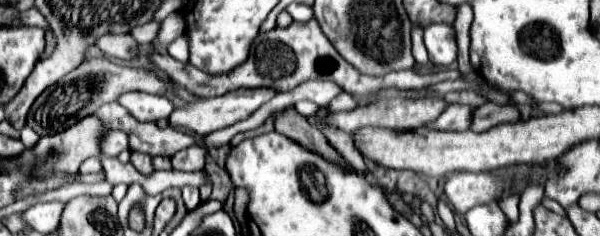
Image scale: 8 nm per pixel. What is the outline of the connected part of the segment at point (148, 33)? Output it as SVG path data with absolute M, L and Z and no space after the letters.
M147 22L147 24L143 24L143 28L135 28L135 32L129 32L129 34L133 40L137 40L137 44L141 48L149 48L149 42L157 36L155 32L157 32L155 22Z

